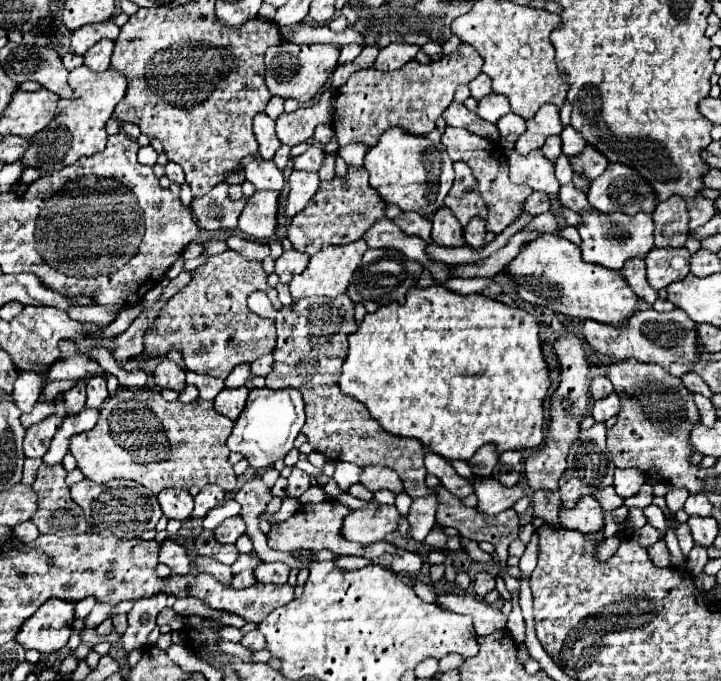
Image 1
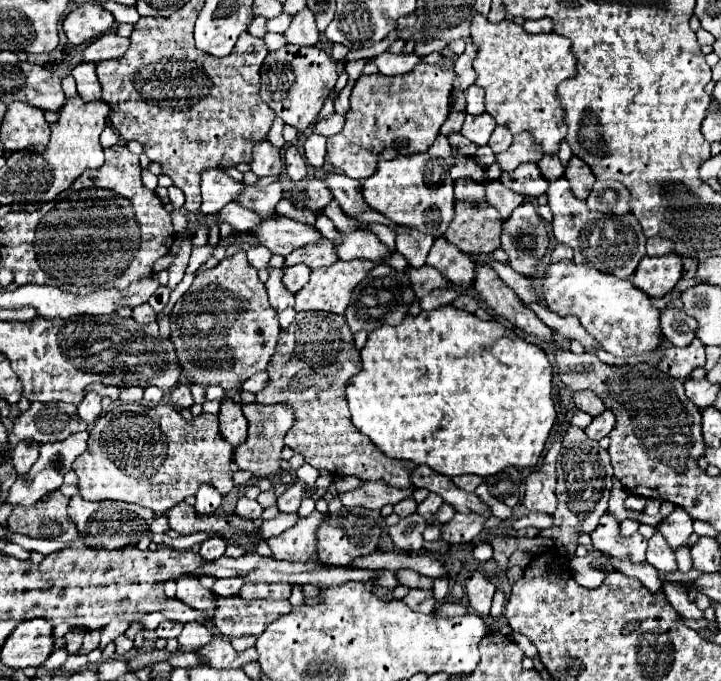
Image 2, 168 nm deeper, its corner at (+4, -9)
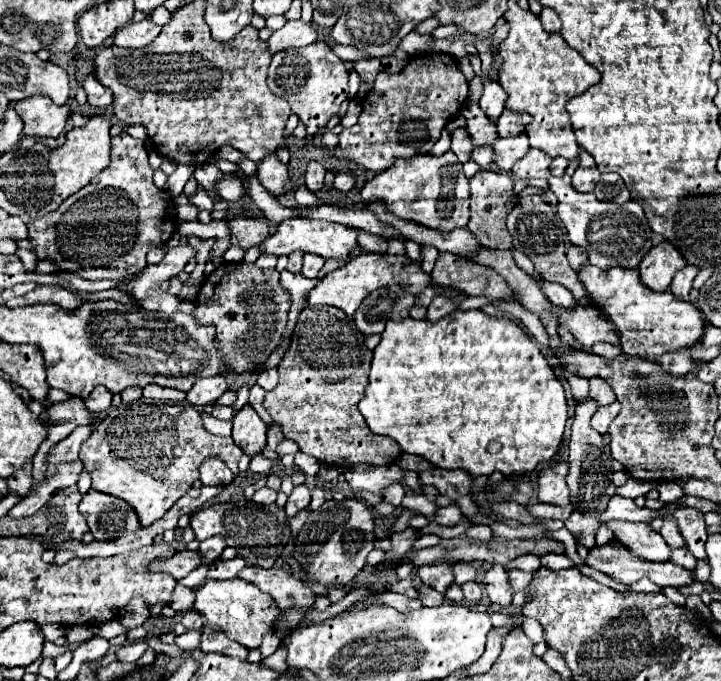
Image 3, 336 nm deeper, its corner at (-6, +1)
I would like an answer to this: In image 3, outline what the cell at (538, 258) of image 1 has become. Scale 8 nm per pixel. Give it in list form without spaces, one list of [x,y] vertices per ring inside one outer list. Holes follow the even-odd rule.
[[[584,264],[584,268],[580,268],[576,274],[594,306],[598,306],[616,324],[620,338],[624,340],[624,354],[658,360],[664,352],[672,352],[682,346],[694,346],[704,332],[704,318],[694,304],[674,298],[672,292],[650,290],[642,284],[638,270],[620,266],[602,270],[592,264]]]

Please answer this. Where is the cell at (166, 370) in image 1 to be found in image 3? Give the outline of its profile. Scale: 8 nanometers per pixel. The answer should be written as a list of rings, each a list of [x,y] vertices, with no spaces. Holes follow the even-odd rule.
[[[210,376],[210,378],[198,378],[190,392],[186,392],[186,402],[192,406],[206,406],[214,404],[224,392],[228,390],[224,376]]]

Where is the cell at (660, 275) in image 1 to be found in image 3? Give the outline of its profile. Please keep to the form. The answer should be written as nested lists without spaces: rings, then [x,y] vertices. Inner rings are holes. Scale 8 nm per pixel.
[[[664,240],[642,258],[638,266],[640,280],[652,290],[668,290],[674,274],[684,266],[686,260],[680,256],[680,252],[668,240]]]

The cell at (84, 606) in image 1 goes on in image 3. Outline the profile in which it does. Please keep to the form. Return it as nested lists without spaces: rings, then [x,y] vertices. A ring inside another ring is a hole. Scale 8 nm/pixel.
[[[46,624],[46,626],[42,626],[42,632],[44,632],[44,638],[50,640],[50,642],[54,642],[58,636],[66,634],[62,624]]]

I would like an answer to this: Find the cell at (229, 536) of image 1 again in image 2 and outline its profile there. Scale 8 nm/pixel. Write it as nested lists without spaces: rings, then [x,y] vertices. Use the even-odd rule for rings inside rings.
[[[208,538],[202,546],[200,546],[200,556],[202,560],[206,562],[212,562],[212,560],[218,560],[226,550],[226,542],[222,542],[222,538]]]

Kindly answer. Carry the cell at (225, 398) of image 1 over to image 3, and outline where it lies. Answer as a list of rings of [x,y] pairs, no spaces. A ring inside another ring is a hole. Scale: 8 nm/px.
[[[250,404],[238,410],[232,418],[232,440],[250,456],[258,454],[266,442],[266,424],[254,412]]]

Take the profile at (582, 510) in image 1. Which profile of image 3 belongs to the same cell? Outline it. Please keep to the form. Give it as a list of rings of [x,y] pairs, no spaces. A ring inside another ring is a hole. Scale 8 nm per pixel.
[[[610,520],[606,526],[614,532],[614,538],[620,540],[632,554],[652,562],[666,562],[670,558],[670,546],[664,542],[660,532],[650,528],[650,524]]]

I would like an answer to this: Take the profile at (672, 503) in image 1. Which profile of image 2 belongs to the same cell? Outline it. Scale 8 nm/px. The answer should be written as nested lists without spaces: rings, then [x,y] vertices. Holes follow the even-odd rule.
[[[680,506],[674,508],[674,512],[672,512],[670,516],[666,516],[664,520],[660,520],[660,522],[656,524],[656,528],[658,528],[658,532],[666,538],[668,546],[670,546],[672,550],[678,550],[678,548],[682,548],[682,546],[690,546],[690,544],[688,544],[688,538],[690,538],[690,534],[694,532],[694,530],[692,530],[692,518],[690,518],[688,512],[682,510]]]

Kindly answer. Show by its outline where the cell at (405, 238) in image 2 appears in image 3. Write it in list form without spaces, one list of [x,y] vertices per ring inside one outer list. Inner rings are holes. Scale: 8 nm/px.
[[[420,246],[420,252],[422,252],[422,268],[424,268],[424,272],[432,272],[432,268],[434,268],[434,262],[436,262],[436,256],[440,254],[436,248],[432,248],[432,246]]]

